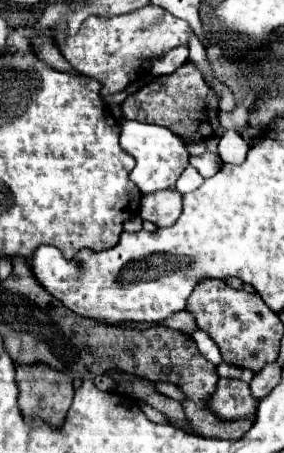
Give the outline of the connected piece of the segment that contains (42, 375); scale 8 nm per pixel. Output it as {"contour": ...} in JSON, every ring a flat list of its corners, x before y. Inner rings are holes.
{"contour":[[34,363,34,365,16,365,16,383,20,389,18,405,26,417,42,417,50,421,50,425,60,425,62,419,68,413,68,407,72,405,74,397,74,383,68,373,62,373,58,369,52,369,46,363]]}

